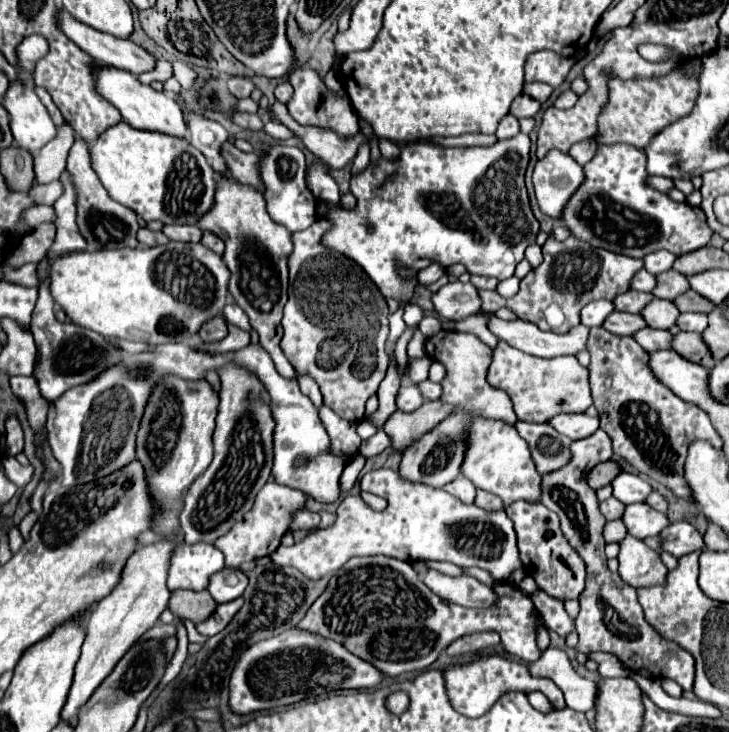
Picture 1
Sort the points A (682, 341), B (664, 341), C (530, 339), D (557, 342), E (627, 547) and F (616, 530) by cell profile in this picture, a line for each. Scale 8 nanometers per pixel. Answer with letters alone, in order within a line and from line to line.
A
B
C D
E
F

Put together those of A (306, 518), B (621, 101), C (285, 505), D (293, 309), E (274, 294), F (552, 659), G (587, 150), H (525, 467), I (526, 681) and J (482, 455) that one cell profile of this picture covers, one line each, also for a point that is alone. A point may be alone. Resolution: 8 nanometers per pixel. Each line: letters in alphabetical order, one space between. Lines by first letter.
A
B
C
D
E
F
G
H J
I

